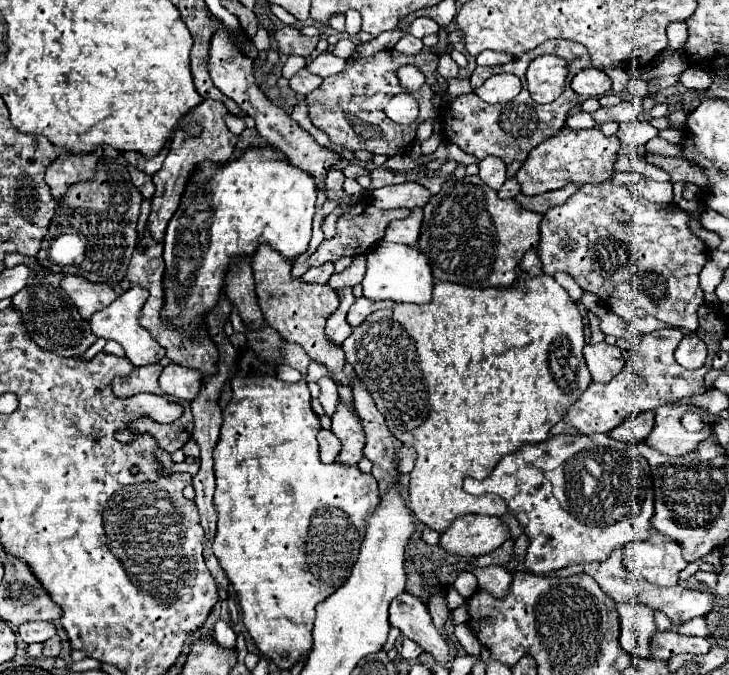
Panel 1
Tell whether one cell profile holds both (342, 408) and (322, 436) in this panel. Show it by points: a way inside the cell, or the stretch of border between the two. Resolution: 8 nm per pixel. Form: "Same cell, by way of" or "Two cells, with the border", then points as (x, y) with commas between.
Two cells, with the border (330, 429), (331, 431), (335, 432), (335, 435), (339, 438), (340, 444), (342, 444), (342, 449), (339, 453), (339, 456), (337, 457), (337, 460)

